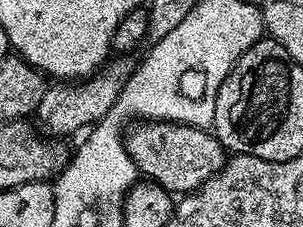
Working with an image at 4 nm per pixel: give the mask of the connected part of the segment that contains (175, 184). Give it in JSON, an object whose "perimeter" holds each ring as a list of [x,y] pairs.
{"perimeter":[[[144,120],[127,131],[124,147],[128,149],[137,171],[147,176],[157,186],[167,190],[173,196],[183,196],[205,186],[222,169],[226,161],[226,151],[215,133],[199,126],[187,126],[184,122],[166,122],[163,120]]]}

